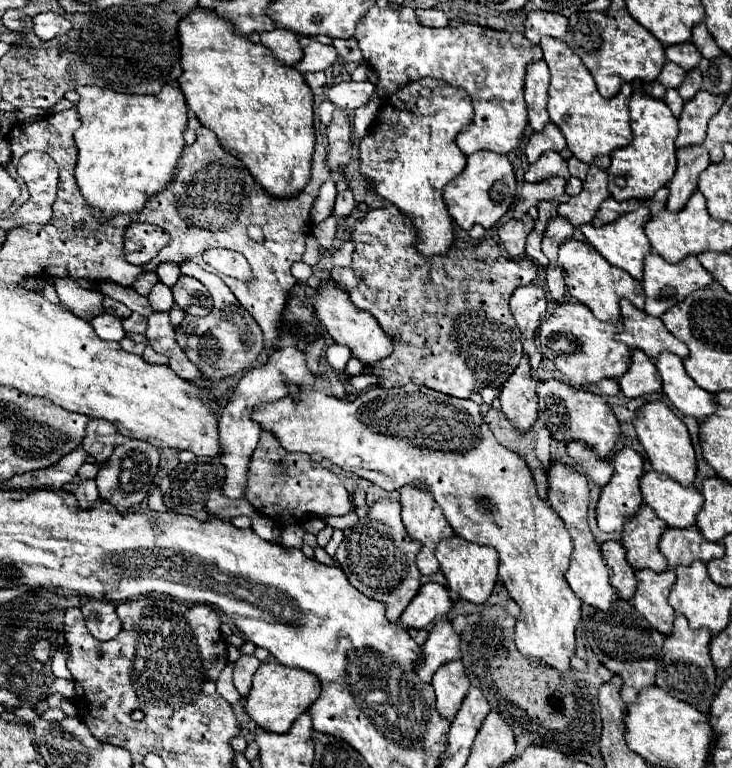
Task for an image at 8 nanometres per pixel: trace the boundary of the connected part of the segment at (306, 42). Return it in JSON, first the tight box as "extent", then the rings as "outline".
{"extent":[295,37,337,73],"outline":[[[299,37],[299,43],[303,49],[303,59],[295,63],[295,69],[301,73],[325,71],[337,59],[337,51],[333,45],[323,45],[311,37]]]}

